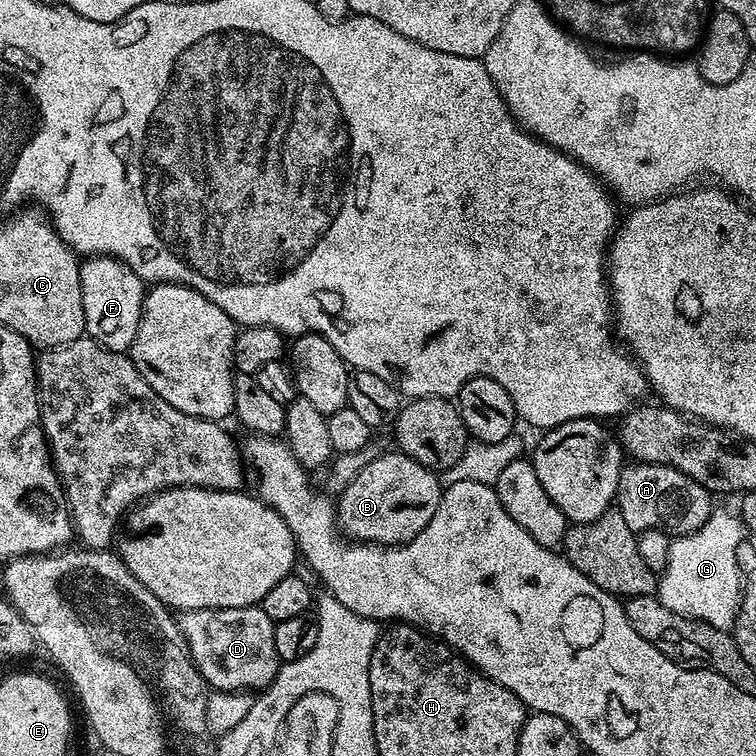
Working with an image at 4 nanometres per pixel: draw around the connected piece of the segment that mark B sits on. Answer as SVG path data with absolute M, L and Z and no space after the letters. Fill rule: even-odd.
M385 451L378 458L374 458L374 462L370 462L370 466L361 470L358 478L354 478L354 482L350 482L350 486L346 486L346 490L339 493L338 503L335 505L336 522L341 533L349 541L381 546L405 544L418 534L422 534L422 530L426 530L430 518L434 518L434 510L438 510L438 502L442 495L441 477L431 468L422 466L422 462L407 456L405 452L391 451Z

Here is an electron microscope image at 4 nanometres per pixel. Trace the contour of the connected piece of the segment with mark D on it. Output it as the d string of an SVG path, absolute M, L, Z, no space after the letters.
M263 607L190 608L179 613L178 623L183 643L209 689L218 692L263 690L280 669L282 662L278 650L274 650L276 625Z

